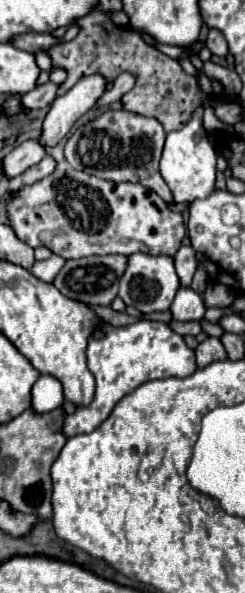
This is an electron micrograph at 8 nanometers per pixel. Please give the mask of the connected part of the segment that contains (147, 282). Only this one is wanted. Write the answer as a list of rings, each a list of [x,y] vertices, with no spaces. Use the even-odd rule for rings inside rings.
[[[132,254],[128,256],[126,274],[120,278],[118,296],[126,306],[134,306],[140,312],[162,312],[168,310],[176,292],[180,288],[180,278],[174,270],[174,260],[170,256],[150,256],[150,254]]]

